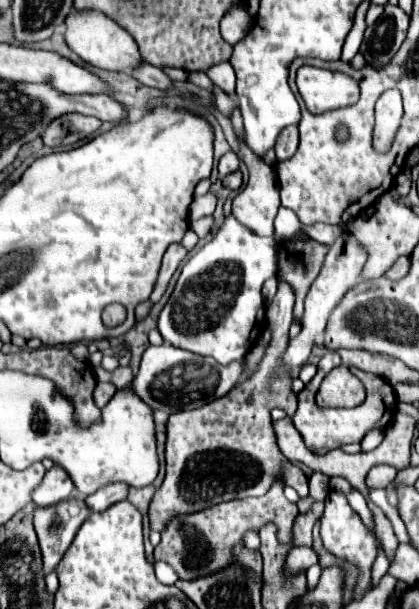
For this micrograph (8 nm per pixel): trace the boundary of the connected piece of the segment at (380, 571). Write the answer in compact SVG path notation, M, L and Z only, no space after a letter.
M376 537L376 547L378 547L378 555L376 555L376 561L372 565L372 587L376 587L380 583L380 579L386 575L388 565L390 565L390 561L386 557L386 551L384 551L384 547L382 547L378 537Z

